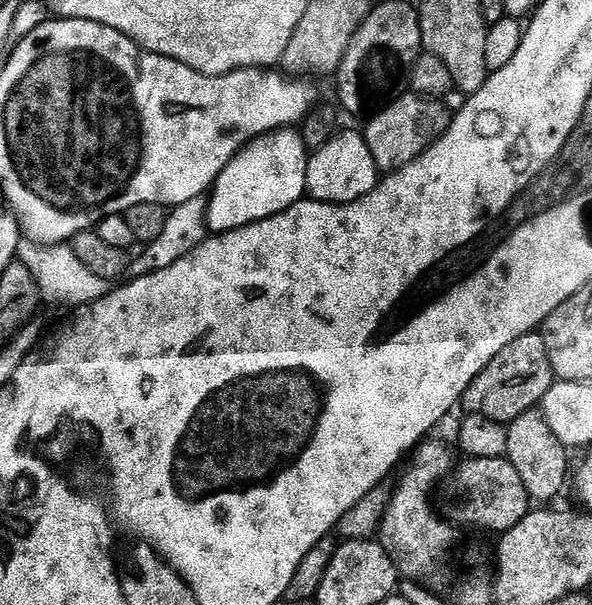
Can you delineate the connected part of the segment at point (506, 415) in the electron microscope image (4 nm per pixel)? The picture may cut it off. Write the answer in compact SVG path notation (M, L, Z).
M539 330L510 341L478 377L466 389L462 407L467 414L490 417L505 425L513 423L522 413L535 411L543 404L546 393L557 382L554 369L550 365L550 353L546 353L546 341Z

